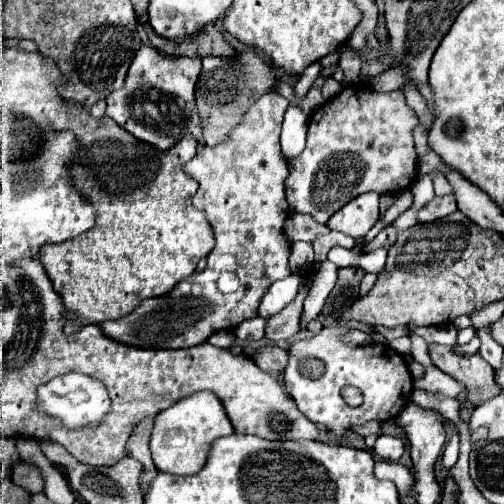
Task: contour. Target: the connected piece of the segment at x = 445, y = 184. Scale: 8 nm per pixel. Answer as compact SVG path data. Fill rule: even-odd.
M433 171L435 173L435 195L445 195L445 193L453 193L453 187L449 185L449 181L439 173L439 171Z

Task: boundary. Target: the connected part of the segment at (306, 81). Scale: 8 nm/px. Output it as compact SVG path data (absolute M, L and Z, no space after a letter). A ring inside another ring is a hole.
M313 63L301 77L299 77L299 81L295 83L295 93L297 93L297 99L301 99L301 97L305 97L305 93L311 89L311 85L313 85L313 81L317 79L317 75L319 75L319 71L321 71L321 63Z

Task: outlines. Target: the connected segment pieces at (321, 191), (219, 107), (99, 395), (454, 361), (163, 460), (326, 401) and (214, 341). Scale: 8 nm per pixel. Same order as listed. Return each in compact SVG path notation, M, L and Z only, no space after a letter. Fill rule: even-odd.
M361 85L345 87L311 115L307 147L287 163L289 177L285 179L285 195L289 209L309 213L317 223L327 223L349 199L365 191L393 193L407 189L417 173L413 145L417 123L417 115L407 107L401 89L373 93Z
M245 51L233 57L203 57L203 71L197 81L197 109L203 121L205 145L217 145L227 139L229 131L237 127L247 109L277 85L275 73L257 53Z
M65 373L55 379L51 379L47 385L39 387L37 395L37 409L45 411L53 417L59 417L65 427L69 429L79 429L85 423L97 423L99 419L105 417L105 413L111 407L111 399L101 383L95 379L81 375L81 373Z
M429 345L429 355L433 363L457 379L461 385L467 389L467 399L465 407L479 407L481 403L497 397L501 393L501 387L493 379L493 367L481 359L481 355L465 355L459 357L455 355L449 347L445 345Z
M201 391L183 397L173 407L155 415L151 431L151 453L155 467L171 475L191 475L197 473L207 461L207 453L215 439L235 433L221 401L211 391Z
M337 323L323 327L315 337L295 341L289 349L289 363L283 375L285 389L295 399L299 411L313 423L321 425L331 437L341 437L351 427L369 423L369 419L393 419L397 411L411 401L413 393L413 377L405 359L389 345L345 343L343 335L349 329L347 323ZM345 385L361 389L363 403L359 407L349 407L341 397Z
M231 330L216 332L207 340L207 342L211 343L212 345L221 348L229 348L235 343L235 341L236 336Z

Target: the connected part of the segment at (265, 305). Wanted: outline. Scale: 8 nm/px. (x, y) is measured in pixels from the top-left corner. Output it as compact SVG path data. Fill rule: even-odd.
M297 273L289 275L287 279L281 279L281 281L273 283L271 289L267 291L267 295L263 297L261 305L259 305L259 315L263 319L269 319L269 317L277 315L285 305L289 305L295 299L299 283L301 283L301 275L297 275Z

